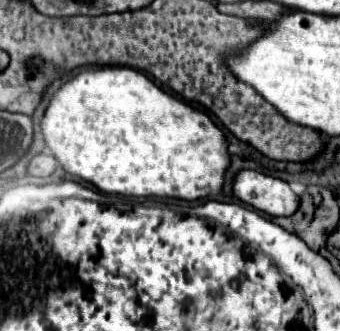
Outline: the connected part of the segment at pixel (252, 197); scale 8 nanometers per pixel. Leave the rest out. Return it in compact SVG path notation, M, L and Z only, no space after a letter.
M256 170L236 172L232 192L238 200L270 216L290 216L298 208L298 196L284 180Z

